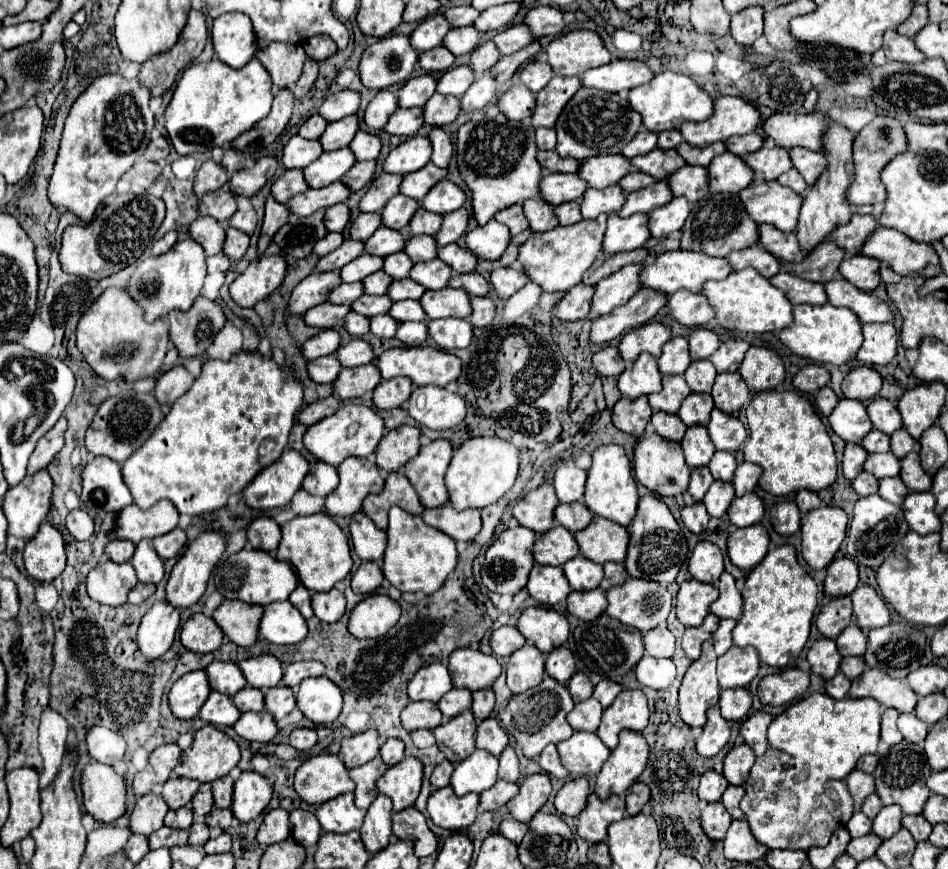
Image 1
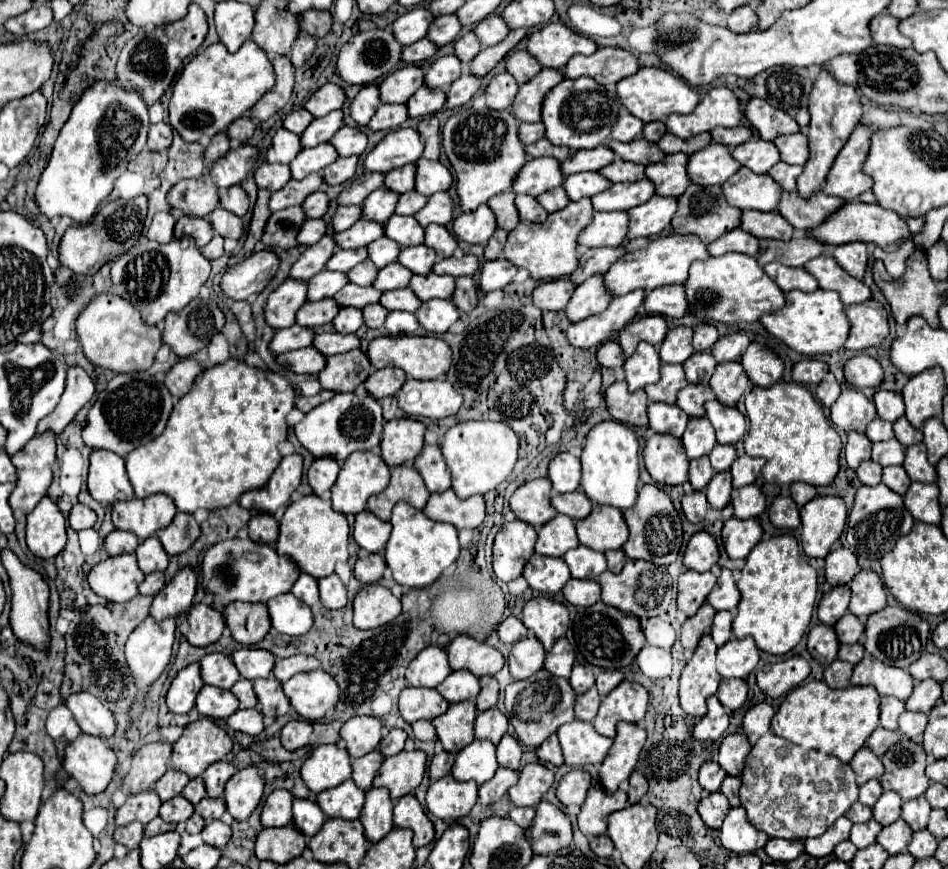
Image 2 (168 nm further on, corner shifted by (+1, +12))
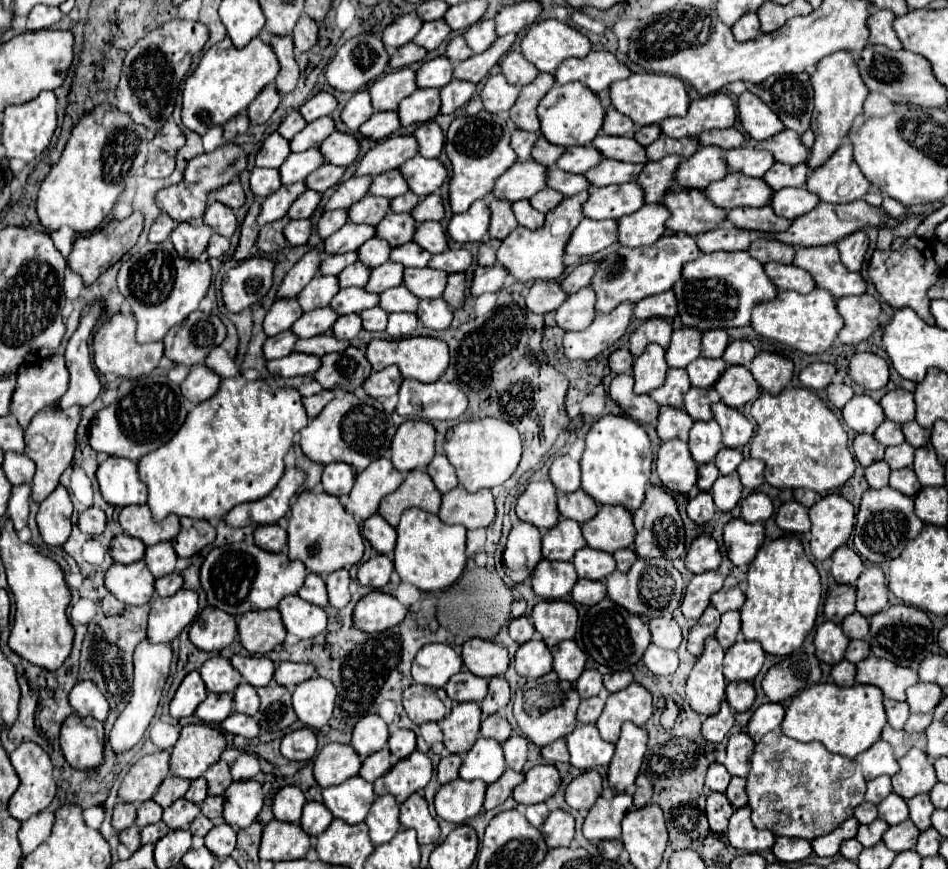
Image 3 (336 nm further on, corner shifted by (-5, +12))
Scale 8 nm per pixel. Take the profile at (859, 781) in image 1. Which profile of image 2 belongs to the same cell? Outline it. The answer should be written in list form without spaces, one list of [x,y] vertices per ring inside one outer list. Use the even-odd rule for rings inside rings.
[[[866,746],[860,748],[852,762],[850,762],[852,770],[856,772],[856,780],[858,780],[858,786],[862,786],[864,782],[872,780],[872,778],[880,778],[882,772],[884,772],[884,766],[882,766],[882,760],[878,756],[874,756]]]

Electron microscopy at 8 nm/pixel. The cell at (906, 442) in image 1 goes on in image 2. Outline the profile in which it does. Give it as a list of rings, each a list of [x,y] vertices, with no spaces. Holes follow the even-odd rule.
[[[904,416],[894,422],[894,436],[896,436],[896,440],[898,440],[902,446],[906,446],[906,448],[912,446],[912,444],[922,442],[922,430],[920,430],[920,428],[914,428]]]

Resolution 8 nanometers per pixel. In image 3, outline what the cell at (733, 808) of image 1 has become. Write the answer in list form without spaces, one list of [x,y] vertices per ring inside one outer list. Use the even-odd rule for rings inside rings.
[[[732,778],[732,780],[730,780],[730,786],[728,786],[728,790],[726,790],[726,796],[728,796],[728,800],[730,800],[730,804],[732,804],[734,808],[742,808],[742,806],[748,804],[744,786],[746,786],[746,778]]]

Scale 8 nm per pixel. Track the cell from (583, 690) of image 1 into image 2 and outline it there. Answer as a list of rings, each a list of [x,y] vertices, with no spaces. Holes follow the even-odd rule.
[[[576,664],[572,668],[570,684],[572,684],[572,688],[574,688],[576,694],[582,694],[588,688],[592,688],[594,686],[594,672],[592,672],[592,668],[590,666],[582,666],[582,664]]]

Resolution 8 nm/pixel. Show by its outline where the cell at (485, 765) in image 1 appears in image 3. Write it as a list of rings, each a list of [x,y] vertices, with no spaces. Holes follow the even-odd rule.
[[[478,738],[472,750],[464,756],[460,766],[460,778],[484,780],[486,784],[496,782],[506,770],[502,746],[490,738]]]

